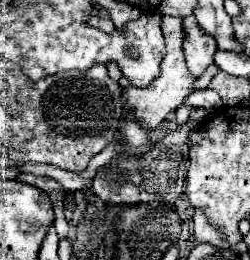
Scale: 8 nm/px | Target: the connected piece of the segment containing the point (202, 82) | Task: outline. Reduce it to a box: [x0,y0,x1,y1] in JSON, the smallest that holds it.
[195,64,219,90]

